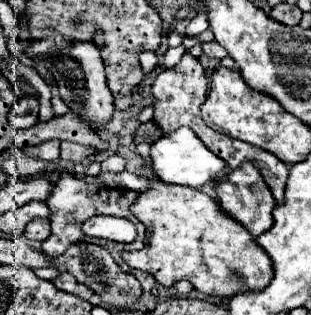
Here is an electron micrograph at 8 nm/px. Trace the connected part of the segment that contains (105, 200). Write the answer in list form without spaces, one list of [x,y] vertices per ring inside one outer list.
[[[62,174],[62,178],[56,182],[50,198],[48,198],[48,208],[52,208],[52,234],[48,240],[44,240],[44,244],[40,246],[40,250],[48,256],[62,256],[66,252],[66,248],[70,244],[76,242],[90,242],[88,236],[82,234],[82,222],[86,222],[92,216],[98,214],[108,214],[108,216],[120,216],[120,218],[128,218],[130,222],[136,224],[138,228],[138,238],[134,244],[130,244],[130,250],[140,250],[146,244],[146,228],[144,224],[130,212],[130,206],[136,202],[138,192],[126,190],[126,188],[108,188],[108,186],[98,186],[92,182],[86,182],[84,178],[76,178],[70,174]]]

